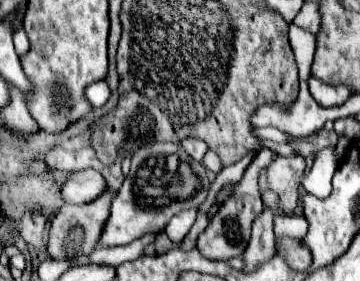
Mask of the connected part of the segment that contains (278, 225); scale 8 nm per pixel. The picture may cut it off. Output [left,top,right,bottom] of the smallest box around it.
[274,213,308,237]

